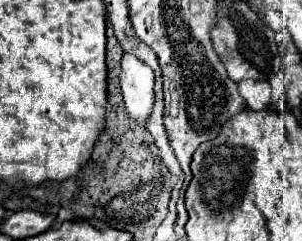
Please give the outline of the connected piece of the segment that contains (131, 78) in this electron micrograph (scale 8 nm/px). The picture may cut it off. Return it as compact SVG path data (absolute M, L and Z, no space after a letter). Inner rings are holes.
M123 53L121 67L119 79L127 113L137 123L145 123L153 109L153 69L131 53Z

